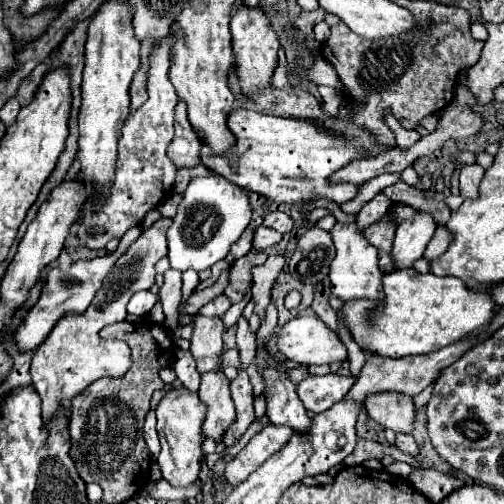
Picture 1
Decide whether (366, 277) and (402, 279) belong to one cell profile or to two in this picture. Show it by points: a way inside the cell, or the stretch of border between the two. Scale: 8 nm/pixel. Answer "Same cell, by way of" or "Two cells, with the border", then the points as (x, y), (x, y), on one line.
Two cells, with the border (375, 315), (381, 313), (383, 309), (384, 290), (382, 279), (384, 274)

